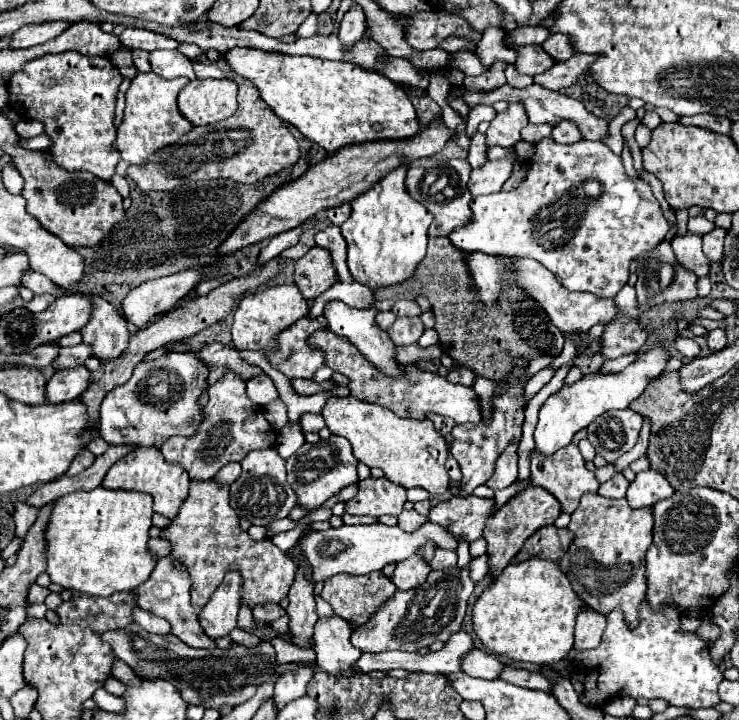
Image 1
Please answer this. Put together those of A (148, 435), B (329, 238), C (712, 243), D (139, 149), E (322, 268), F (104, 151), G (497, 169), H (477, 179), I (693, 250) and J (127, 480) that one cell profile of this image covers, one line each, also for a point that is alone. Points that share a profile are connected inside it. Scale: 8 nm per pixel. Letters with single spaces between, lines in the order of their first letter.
A
B
C
D
E
F
G H
I
J

